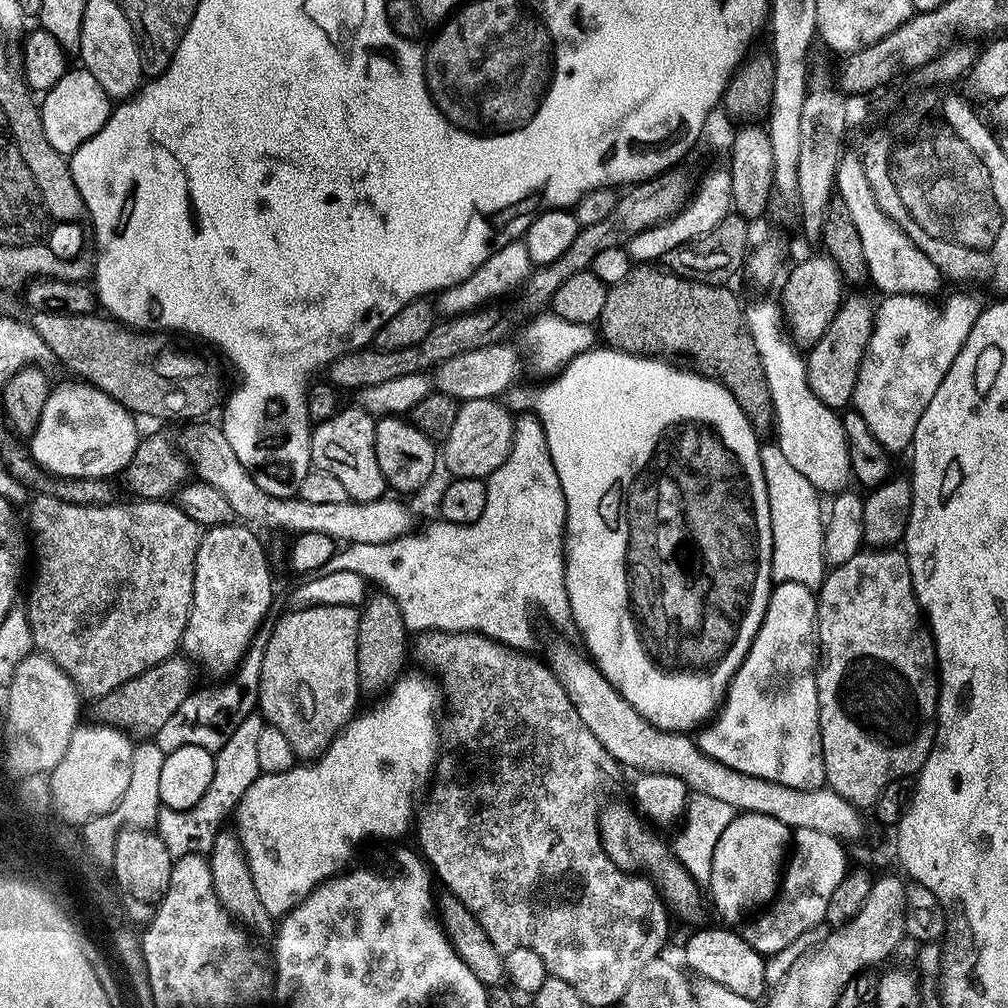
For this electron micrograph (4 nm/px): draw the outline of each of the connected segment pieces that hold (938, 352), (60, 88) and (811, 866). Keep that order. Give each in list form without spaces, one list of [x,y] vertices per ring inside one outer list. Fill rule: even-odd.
[[[972,292],[950,293],[948,301],[941,308],[935,308],[931,299],[910,294],[885,295],[881,300],[884,301],[875,305],[876,317],[872,323],[870,342],[858,370],[851,407],[862,414],[866,426],[870,426],[874,438],[878,438],[885,452],[895,454],[903,448],[905,451],[911,445],[918,418],[922,418],[922,410],[930,406],[934,390],[942,386],[942,378],[946,378],[954,358],[958,358],[958,350],[962,350],[974,322],[984,311],[986,304]]]
[[[83,66],[73,67],[65,76],[58,78],[58,86],[43,93],[41,100],[44,101],[39,101],[38,107],[46,142],[50,142],[50,146],[54,146],[54,150],[58,150],[58,154],[66,158],[71,157],[78,150],[78,146],[94,138],[98,130],[102,130],[114,107],[106,90],[102,90],[98,78],[94,78],[94,74],[90,74]]]
[[[795,829],[794,843],[775,899],[756,916],[761,915],[753,924],[745,923],[742,928],[744,940],[761,956],[771,958],[775,952],[790,947],[803,932],[825,923],[824,915],[830,906],[830,898],[834,898],[838,882],[842,882],[846,871],[844,848],[841,841],[830,834],[822,834],[822,830]]]

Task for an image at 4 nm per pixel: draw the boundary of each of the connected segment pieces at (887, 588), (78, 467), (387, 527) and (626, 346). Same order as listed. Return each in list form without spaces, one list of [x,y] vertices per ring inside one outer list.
[[[861,550],[848,562],[833,567],[824,577],[824,584],[816,598],[816,638],[818,663],[816,665],[816,693],[820,707],[820,737],[824,755],[824,778],[827,787],[833,788],[846,802],[861,810],[871,809],[886,786],[895,780],[912,778],[926,762],[932,745],[936,743],[936,697],[938,695],[938,665],[936,641],[926,627],[925,617],[914,594],[908,558],[900,550]]]
[[[79,378],[71,382],[49,391],[42,418],[30,434],[32,459],[53,476],[98,479],[123,473],[135,454],[137,417],[100,388]]]
[[[208,422],[185,423],[188,425],[181,430],[180,440],[178,438],[179,451],[199,479],[214,486],[214,490],[226,497],[237,521],[248,526],[261,524],[264,528],[286,528],[291,534],[324,533],[337,542],[348,544],[385,544],[413,531],[411,510],[396,500],[388,500],[389,498],[371,500],[365,504],[319,504],[266,494],[260,489],[258,482],[254,482],[250,469],[238,462],[238,454],[234,454],[234,446],[230,446],[223,427],[216,425],[215,428],[212,424],[204,423]]]
[[[637,263],[630,268],[626,278],[609,287],[606,306],[602,306],[598,321],[598,332],[603,343],[617,352],[659,358],[696,372],[707,380],[718,382],[723,388],[730,390],[730,394],[734,394],[734,402],[742,406],[746,418],[757,433],[764,434],[774,424],[770,392],[766,386],[760,355],[744,322],[742,303],[730,289],[731,287],[722,284],[707,285],[706,282],[687,280],[663,266]]]

